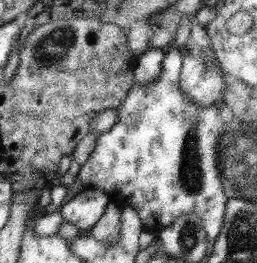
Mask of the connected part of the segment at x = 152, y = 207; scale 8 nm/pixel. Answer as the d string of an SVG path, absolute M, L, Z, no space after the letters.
M174 46L165 49L158 80L140 86L134 83L116 108L116 121L106 133L96 137L96 144L88 159L80 166L77 177L84 187L103 191L109 203L118 209L130 207L137 213L143 229L148 233L157 233L176 218L193 214L198 216L208 243L214 243L224 217L227 198L224 196L221 172L217 165L217 155L221 141L225 138L227 125L220 118L219 104L196 107L192 100L180 92L179 73L184 53Z

